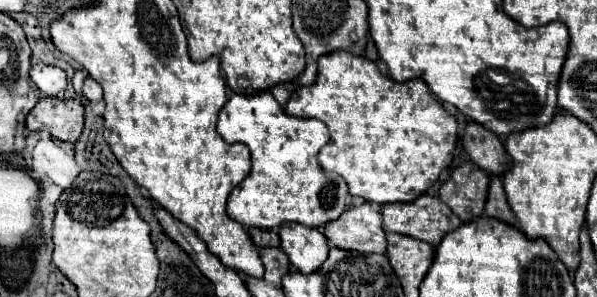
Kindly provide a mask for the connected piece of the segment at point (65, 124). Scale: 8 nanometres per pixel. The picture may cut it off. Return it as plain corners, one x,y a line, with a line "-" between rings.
41,98
27,116
29,130
45,130
63,142
75,142
83,132
83,124
85,108
81,98

